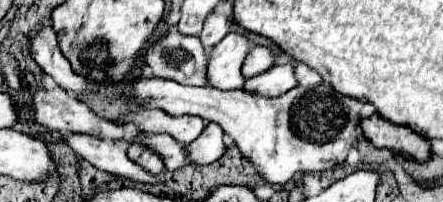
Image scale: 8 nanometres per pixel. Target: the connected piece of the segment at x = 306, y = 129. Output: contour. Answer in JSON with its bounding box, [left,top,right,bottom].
[129,79,363,185]

